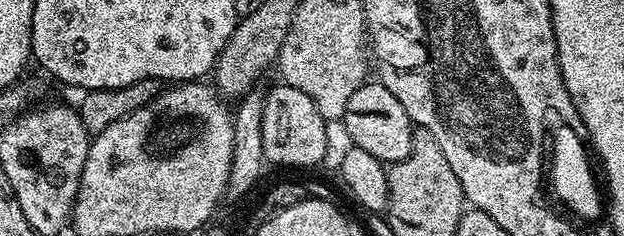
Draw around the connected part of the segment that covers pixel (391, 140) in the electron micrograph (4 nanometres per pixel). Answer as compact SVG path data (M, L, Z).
M367 80L363 86L356 88L356 92L352 92L352 100L348 100L346 114L340 122L346 126L353 145L364 148L364 152L372 152L372 156L384 164L404 160L412 152L416 127L410 121L408 112L404 112L404 104L400 104L400 100L388 92L381 80Z

